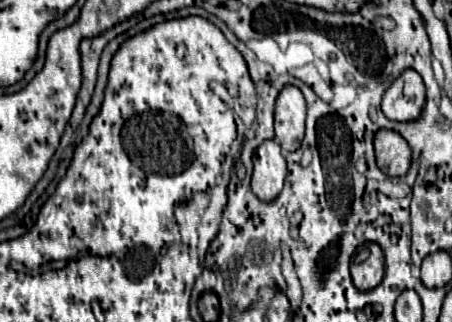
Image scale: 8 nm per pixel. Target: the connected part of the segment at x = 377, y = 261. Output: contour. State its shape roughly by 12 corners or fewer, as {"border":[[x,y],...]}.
{"border":[[361,244],[351,260],[359,290],[375,288],[385,274],[379,244]]}

